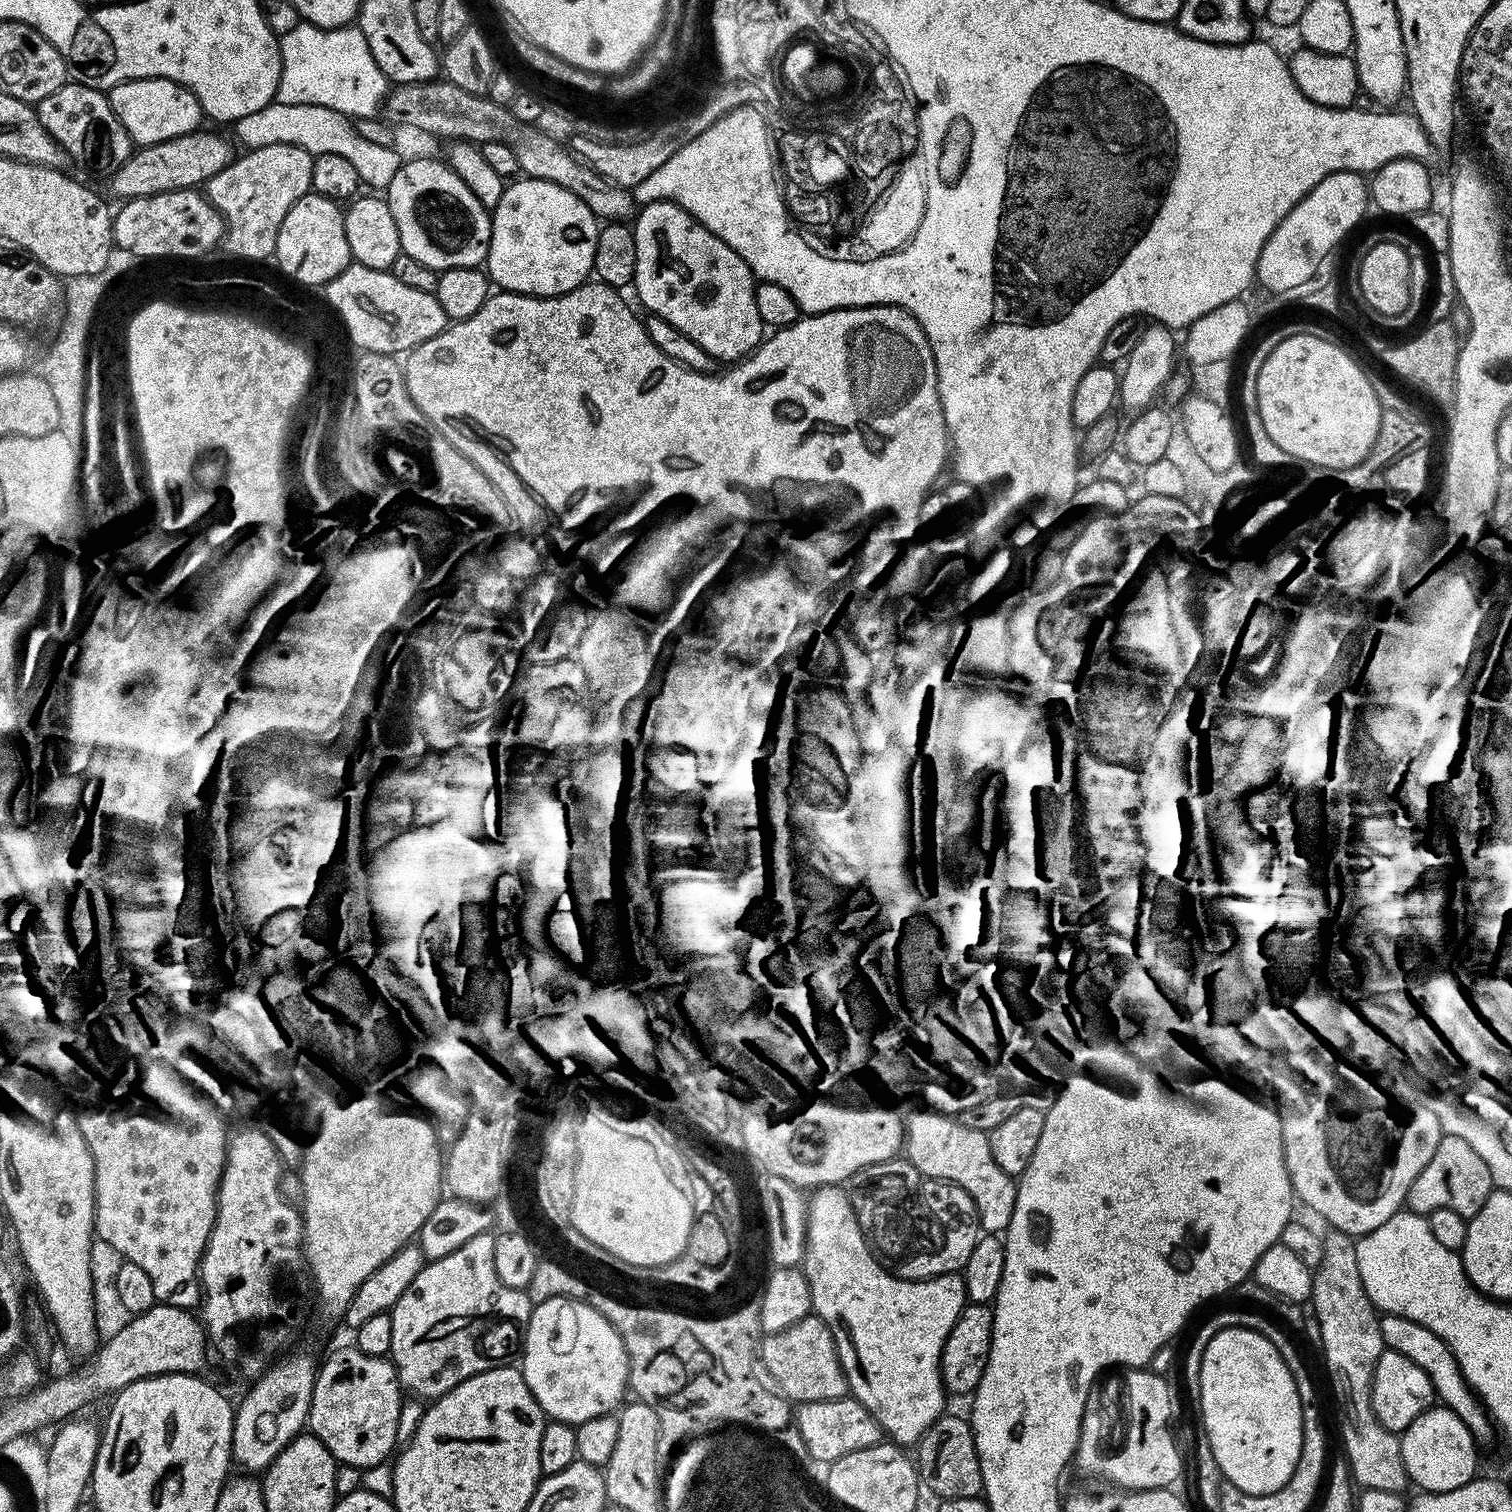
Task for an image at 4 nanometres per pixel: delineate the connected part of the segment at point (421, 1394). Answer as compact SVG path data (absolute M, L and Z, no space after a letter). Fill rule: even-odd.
M486 1231L478 1234L478 1238L470 1238L470 1242L458 1246L458 1250L454 1250L454 1254L446 1254L446 1258L427 1261L423 1270L414 1278L414 1282L410 1282L410 1286L406 1286L406 1294L402 1294L402 1298L398 1298L398 1302L390 1313L392 1318L392 1350L390 1359L396 1365L396 1377L399 1378L401 1389L405 1393L411 1394L424 1402L434 1401L440 1396L445 1396L450 1390L454 1390L454 1386L466 1382L466 1378L470 1378L474 1374L482 1374L486 1370L494 1370L495 1368L511 1365L515 1361L512 1359L515 1356L517 1359L523 1353L526 1330L532 1317L534 1305L527 1296L525 1289L506 1286L502 1282L502 1278L498 1278L498 1270L494 1270L495 1245L496 1236L491 1231Z

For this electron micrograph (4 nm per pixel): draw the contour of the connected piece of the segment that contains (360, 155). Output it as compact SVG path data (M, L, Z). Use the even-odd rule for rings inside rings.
M273 102L267 104L262 110L254 110L254 114L246 114L246 118L235 121L234 140L237 145L245 144L243 147L248 150L285 144L298 146L309 152L313 158L322 154L338 154L339 157L346 158L357 170L361 185L369 184L372 187L369 189L372 190L386 190L394 174L402 171L398 154L395 153L391 143L379 144L378 141L363 136L352 124L355 123L349 117L326 106Z

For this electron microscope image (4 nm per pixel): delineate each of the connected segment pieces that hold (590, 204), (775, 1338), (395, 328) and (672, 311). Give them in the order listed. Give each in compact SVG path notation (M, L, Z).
M435 79L427 80L424 84L406 84L393 87L382 105L383 115L388 115L392 119L393 125L405 123L418 126L419 129L429 131L430 134L440 138L449 136L452 140L469 140L476 146L482 146L486 142L503 142L514 153L514 158L518 158L520 172L525 177L533 180L545 180L554 186L562 186L566 190L570 190L570 194L574 194L574 198L582 201L596 215L597 221L624 222L633 215L633 193L627 188L602 178L590 165L585 164L567 143L560 143L554 138L548 138L545 134L540 133L532 122L516 117L511 107L499 105L490 100L487 95L468 93L449 82L440 83L439 79Z
M815 1314L804 1316L781 1332L765 1335L758 1344L758 1360L768 1371L767 1379L772 1379L777 1384L773 1385L789 1401L801 1404L842 1400L849 1395L848 1380L840 1365L841 1357L832 1332Z
M351 263L338 278L334 278L330 283L323 285L322 292L328 299L328 304L337 312L338 320L343 324L343 330L348 333L349 341L353 345L357 344L359 351L377 352L378 354L395 357L396 352L407 354L413 348L417 348L422 342L434 338L438 333L443 332L448 327L450 321L448 315L442 310L438 298L431 292L423 292L420 288L415 288L412 284L407 284L404 280L399 280L396 276L391 276L391 271L383 268L367 268L358 263Z
M669 200L654 201L653 204L645 204L635 213L634 242L638 250L638 262L636 263L636 278L634 281L634 289L636 288L636 296L657 316L660 320L665 320L672 328L677 328L682 335L688 340L693 340L702 351L708 356L713 356L716 360L728 360L727 362L739 362L745 356L756 351L760 347L766 336L766 325L764 320L758 314L758 302L756 301L757 279L753 276L750 266L746 262L742 262L739 251L735 247L731 248L728 240L716 237L713 233L693 218L690 213L680 208L678 205Z

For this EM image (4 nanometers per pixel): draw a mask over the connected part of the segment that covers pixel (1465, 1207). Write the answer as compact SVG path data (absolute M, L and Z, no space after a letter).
M1444 1134L1441 1135L1438 1142L1438 1150L1434 1150L1430 1162L1426 1162L1422 1174L1418 1174L1418 1178L1414 1178L1414 1186L1410 1186L1404 1203L1407 1211L1425 1218L1434 1210L1443 1208L1454 1210L1458 1214L1470 1218L1474 1214L1478 1214L1478 1210L1482 1210L1482 1202L1486 1202L1486 1198L1490 1198L1493 1191L1490 1166L1486 1166L1486 1162L1482 1162L1478 1150L1473 1150L1470 1142L1464 1141L1463 1138Z

